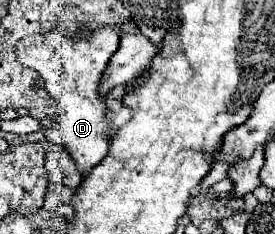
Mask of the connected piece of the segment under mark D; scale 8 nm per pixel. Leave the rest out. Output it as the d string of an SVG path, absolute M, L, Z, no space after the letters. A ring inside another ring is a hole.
M64 27L60 29L52 29L50 33L38 33L38 35L30 35L30 37L24 37L20 43L18 43L18 61L22 65L28 65L30 69L36 69L42 79L46 79L46 91L50 93L50 97L54 101L58 101L60 109L62 109L62 117L54 123L54 129L60 133L62 141L66 143L74 163L76 163L76 169L84 175L88 175L92 171L92 167L96 167L108 153L110 153L110 147L112 147L112 137L108 131L110 131L110 125L112 125L112 117L110 117L110 109L106 105L106 95L100 93L100 83L102 83L102 75L104 75L104 69L110 61L110 57L116 53L118 49L118 43L120 43L120 31L116 29L98 29L98 31L92 31L92 33L80 33L78 37L70 37L70 35L64 35L60 33Z

